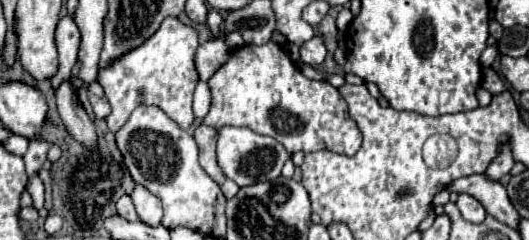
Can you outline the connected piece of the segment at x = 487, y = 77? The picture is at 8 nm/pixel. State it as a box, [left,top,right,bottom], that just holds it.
[482,68,506,96]

